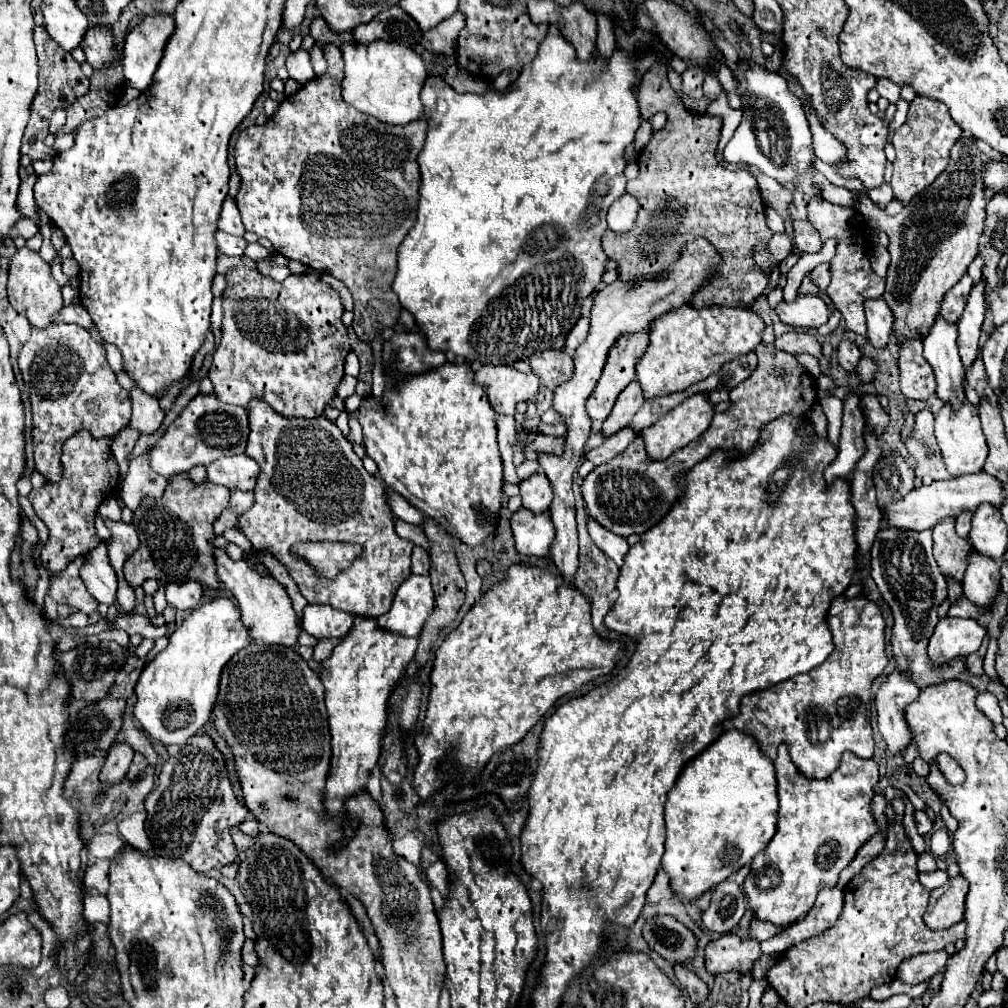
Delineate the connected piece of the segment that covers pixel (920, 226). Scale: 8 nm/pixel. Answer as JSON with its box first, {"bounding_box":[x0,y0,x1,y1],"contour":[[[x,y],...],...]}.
{"bounding_box":[858,136,986,340],"contour":[[[962,136],[950,150],[946,170],[900,214],[888,216],[870,198],[858,202],[864,222],[870,228],[886,232],[890,238],[888,250],[892,262],[886,276],[884,298],[894,312],[894,334],[898,340],[926,336],[930,322],[938,316],[938,306],[946,290],[958,282],[978,254],[978,240],[984,232],[986,220],[984,166],[986,156],[976,148],[976,138]]]}

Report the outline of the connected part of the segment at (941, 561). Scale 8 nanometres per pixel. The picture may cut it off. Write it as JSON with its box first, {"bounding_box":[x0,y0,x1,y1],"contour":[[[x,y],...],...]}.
{"bounding_box":[934,522,974,582],"contour":[[[940,522],[940,526],[934,526],[934,560],[938,562],[942,574],[946,578],[954,578],[962,582],[968,556],[974,552],[970,542],[966,538],[960,538],[954,532],[954,522]]]}

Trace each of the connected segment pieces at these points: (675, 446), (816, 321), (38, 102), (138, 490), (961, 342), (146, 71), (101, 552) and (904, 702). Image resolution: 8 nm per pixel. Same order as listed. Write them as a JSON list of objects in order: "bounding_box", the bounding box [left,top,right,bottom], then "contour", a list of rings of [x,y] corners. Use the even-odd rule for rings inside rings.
[{"bounding_box":[642,394,712,460],"contour":[[[694,394],[690,398],[686,398],[678,408],[670,410],[664,418],[660,418],[658,422],[654,422],[650,428],[642,430],[644,432],[644,446],[646,452],[652,460],[664,460],[670,454],[674,454],[676,450],[684,448],[688,442],[696,440],[708,426],[712,420],[712,404],[708,402],[706,394]]]},{"bounding_box":[776,294,828,328],"contour":[[[798,294],[794,302],[782,300],[776,306],[776,314],[784,324],[802,328],[818,328],[828,322],[828,306],[816,294]]]},{"bounding_box":[22,26,90,160],"contour":[[[44,26],[34,28],[34,42],[36,42],[36,52],[38,52],[38,68],[40,68],[38,80],[40,80],[40,86],[38,86],[38,94],[34,98],[34,104],[32,104],[32,116],[30,116],[30,122],[26,126],[26,134],[24,134],[24,140],[22,140],[22,152],[26,152],[32,160],[40,160],[40,158],[46,158],[46,156],[54,154],[52,148],[44,146],[44,138],[48,136],[48,120],[52,118],[56,109],[68,108],[78,98],[82,98],[88,92],[90,82],[82,74],[80,64],[72,58],[72,54],[62,50],[46,34]]]},{"bounding_box":[122,448,168,510],"contour":[[[148,448],[142,456],[134,458],[128,466],[128,474],[126,478],[122,480],[122,500],[124,504],[130,508],[130,510],[136,510],[140,500],[146,498],[146,496],[154,496],[154,498],[160,498],[162,490],[166,488],[168,480],[160,474],[156,474],[152,468],[150,468],[150,450]]]},{"bounding_box":[958,282,986,372],"contour":[[[978,282],[972,288],[966,310],[958,322],[958,350],[960,350],[960,358],[966,372],[970,372],[972,364],[976,362],[980,354],[978,338],[980,338],[980,326],[986,314],[986,302],[984,302],[982,290],[984,290],[984,282]]]},{"bounding_box":[124,16,176,90],"contour":[[[146,16],[124,44],[124,78],[128,86],[146,90],[162,60],[164,46],[176,28],[174,16]]]},{"bounding_box":[82,544,116,606],"contour":[[[106,544],[98,546],[94,554],[88,554],[86,566],[82,568],[82,580],[88,588],[88,592],[106,606],[112,606],[116,602],[116,574],[108,562],[108,550]]]},{"bounding_box":[876,672,920,756],"contour":[[[894,672],[888,676],[888,682],[876,694],[878,710],[878,730],[882,732],[888,750],[896,756],[902,756],[912,742],[912,732],[904,718],[904,710],[918,698],[920,690],[914,690],[910,682],[902,682],[902,674]]]}]

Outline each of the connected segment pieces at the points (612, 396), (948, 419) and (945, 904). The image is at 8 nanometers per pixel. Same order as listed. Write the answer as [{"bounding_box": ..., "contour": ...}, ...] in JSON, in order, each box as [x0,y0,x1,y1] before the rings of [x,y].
[{"bounding_box":[586,328,650,422],"contour":[[[644,328],[644,330],[636,332],[636,334],[624,334],[624,336],[620,336],[620,338],[616,340],[616,344],[610,348],[608,358],[606,358],[606,364],[604,364],[604,370],[602,370],[602,376],[600,376],[600,380],[598,380],[598,384],[596,384],[596,388],[594,388],[594,392],[590,394],[590,398],[588,398],[588,402],[586,402],[586,410],[588,410],[588,416],[590,416],[592,420],[604,422],[604,420],[608,418],[608,414],[610,414],[610,410],[612,410],[616,398],[618,398],[618,394],[634,380],[638,358],[642,358],[642,354],[646,352],[648,342],[650,342],[648,334],[650,334],[650,328]]]},{"bounding_box":[934,402,988,476],"contour":[[[962,402],[962,406],[958,410],[952,410],[948,404],[944,404],[942,410],[936,414],[934,432],[936,432],[936,440],[938,440],[938,446],[944,456],[944,464],[952,476],[962,476],[964,472],[982,470],[986,454],[988,454],[988,444],[982,434],[980,416],[970,402]]]},{"bounding_box":[924,876,968,930],"contour":[[[964,876],[950,878],[944,886],[932,890],[924,922],[932,930],[944,930],[948,926],[958,924],[964,918],[966,892],[968,892],[968,882]]]}]

